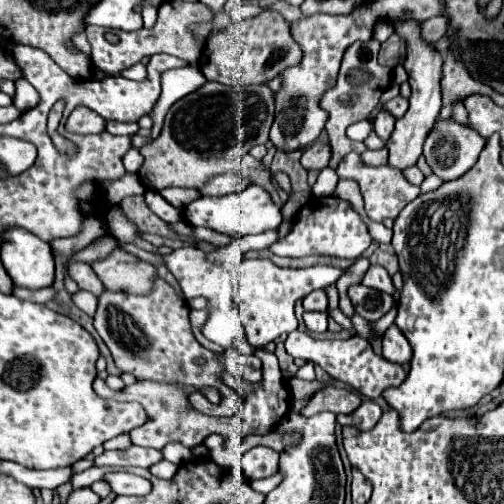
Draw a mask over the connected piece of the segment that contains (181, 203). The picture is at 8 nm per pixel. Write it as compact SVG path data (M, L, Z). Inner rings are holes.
M168 187L168 189L164 189L164 191L160 191L160 195L170 203L170 205L174 205L176 209L184 209L184 207L188 207L188 203L192 203L192 201L196 201L198 197L200 197L200 191L196 191L196 189L180 189L180 187Z

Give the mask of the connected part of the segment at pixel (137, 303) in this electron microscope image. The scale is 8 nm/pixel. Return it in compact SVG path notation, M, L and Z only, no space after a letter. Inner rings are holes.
M156 279L156 287L150 295L128 295L104 291L98 297L98 311L94 315L94 327L110 349L116 367L122 373L130 373L136 381L152 379L158 383L176 383L186 387L216 387L220 391L220 403L210 403L202 393L190 393L188 403L194 411L204 415L236 415L242 407L242 397L228 387L220 375L224 373L224 363L220 353L206 349L192 333L188 319L188 305L174 289L164 281Z

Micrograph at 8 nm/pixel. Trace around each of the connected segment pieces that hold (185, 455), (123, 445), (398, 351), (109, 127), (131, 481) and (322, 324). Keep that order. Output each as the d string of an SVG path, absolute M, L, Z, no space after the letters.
M168 443L168 445L162 449L162 455L164 455L166 461L176 463L176 465L184 465L184 463L188 463L190 457L192 457L190 449L184 447L184 445L180 445L180 443Z
M124 433L124 435L116 435L114 439L110 439L103 444L105 450L127 449L132 445L130 435Z
M390 325L386 329L386 333L382 335L382 355L384 355L384 359L400 363L400 365L404 365L412 359L412 347L396 325Z
M106 121L106 131L112 135L134 135L138 131L138 124Z
M108 473L108 483L116 495L148 495L152 491L152 483L144 477L132 473Z
M304 313L304 323L308 331L326 331L328 329L328 313Z

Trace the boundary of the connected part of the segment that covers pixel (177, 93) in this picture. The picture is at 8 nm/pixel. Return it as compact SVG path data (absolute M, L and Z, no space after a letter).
M184 65L178 69L170 69L162 75L162 93L150 111L150 117L154 119L152 139L156 139L156 135L160 133L164 117L166 117L168 109L172 107L172 103L186 97L188 93L196 91L204 83L206 83L206 77L202 75L202 71L196 65Z

